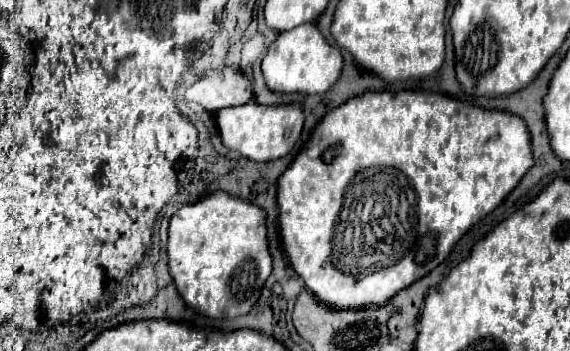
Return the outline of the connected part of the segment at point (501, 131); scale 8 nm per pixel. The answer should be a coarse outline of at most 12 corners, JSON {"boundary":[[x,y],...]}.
{"boundary":[[364,92],[278,178],[336,310],[424,278],[532,168],[522,118]]}

